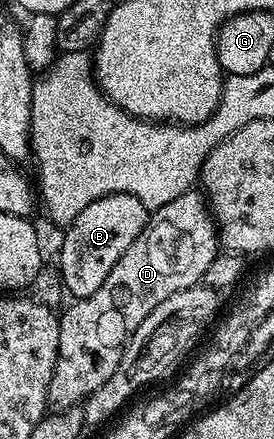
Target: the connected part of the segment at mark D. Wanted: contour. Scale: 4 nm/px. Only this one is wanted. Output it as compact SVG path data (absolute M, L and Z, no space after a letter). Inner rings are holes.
M191 189L152 212L131 249L107 273L103 285L91 297L70 302L70 307L60 312L59 349L49 386L49 403L57 409L84 404L119 369L125 346L135 329L143 325L147 313L167 301L167 297L198 286L205 278L207 265L215 261L218 253L217 225L200 190Z

